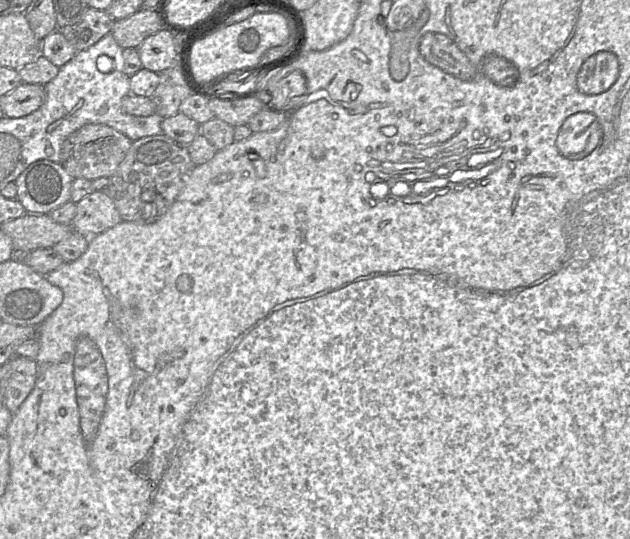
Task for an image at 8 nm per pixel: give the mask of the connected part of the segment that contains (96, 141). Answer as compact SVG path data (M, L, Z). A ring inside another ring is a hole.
M87 124L79 128L64 141L60 164L74 178L95 180L101 177L111 177L125 158L133 141L105 124Z

